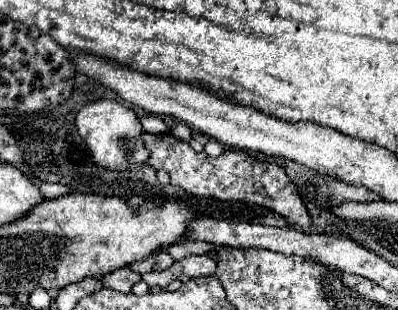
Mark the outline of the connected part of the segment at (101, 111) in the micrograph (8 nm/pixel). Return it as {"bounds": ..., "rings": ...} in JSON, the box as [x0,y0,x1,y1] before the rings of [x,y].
{"bounds":[76,99,148,169],"rings":[[[98,99],[86,103],[76,115],[76,127],[80,137],[88,143],[94,163],[108,167],[108,169],[128,169],[134,163],[144,163],[148,159],[148,151],[144,149],[140,135],[142,127],[138,123],[138,115],[134,109],[120,105],[118,101]]]}

